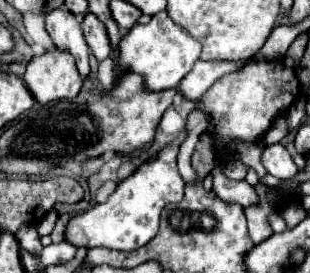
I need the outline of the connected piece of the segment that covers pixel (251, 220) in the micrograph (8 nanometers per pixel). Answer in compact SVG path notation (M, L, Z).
M256 187L256 193L260 197L260 203L244 209L246 219L248 219L248 233L250 233L250 239L254 241L254 245L266 241L272 235L272 229L268 225L268 215L276 209L276 205L268 201L264 187Z

